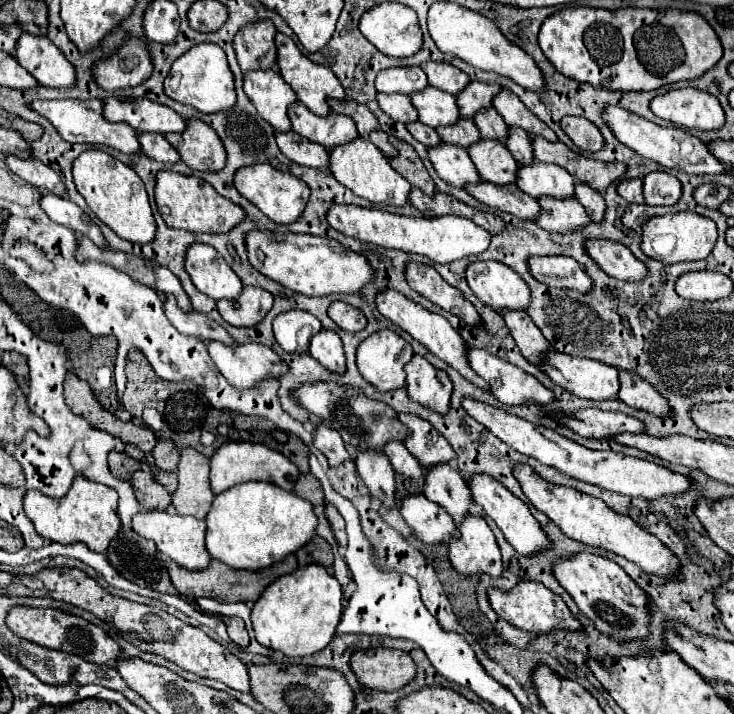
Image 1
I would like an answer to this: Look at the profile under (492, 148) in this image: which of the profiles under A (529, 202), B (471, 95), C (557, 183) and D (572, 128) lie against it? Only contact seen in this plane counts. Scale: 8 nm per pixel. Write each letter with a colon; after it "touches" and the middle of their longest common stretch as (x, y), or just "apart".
A: touches (495, 182)
B: apart
C: touches (516, 173)
D: apart

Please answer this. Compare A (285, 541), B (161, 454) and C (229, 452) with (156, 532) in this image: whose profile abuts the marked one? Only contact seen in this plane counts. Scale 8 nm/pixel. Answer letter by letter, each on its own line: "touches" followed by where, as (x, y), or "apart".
A: touches (205, 541)
B: apart
C: apart

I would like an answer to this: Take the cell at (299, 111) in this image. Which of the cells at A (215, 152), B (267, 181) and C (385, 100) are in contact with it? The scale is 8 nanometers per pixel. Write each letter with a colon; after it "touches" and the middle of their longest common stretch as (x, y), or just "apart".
A: apart
B: apart
C: apart

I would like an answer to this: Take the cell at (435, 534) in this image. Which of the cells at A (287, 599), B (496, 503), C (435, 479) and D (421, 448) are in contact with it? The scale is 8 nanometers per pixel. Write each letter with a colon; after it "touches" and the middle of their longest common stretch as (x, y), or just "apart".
A: apart
B: apart
C: touches (437, 504)
D: apart

